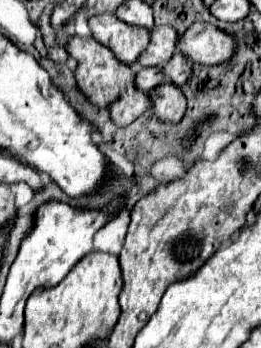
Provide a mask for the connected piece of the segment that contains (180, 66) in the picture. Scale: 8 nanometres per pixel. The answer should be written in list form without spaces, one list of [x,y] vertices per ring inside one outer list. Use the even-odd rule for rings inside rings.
[[[174,53],[172,59],[162,67],[162,73],[176,87],[182,87],[186,83],[186,79],[188,79],[190,65],[188,65],[188,61],[186,61],[186,57],[182,53]]]

